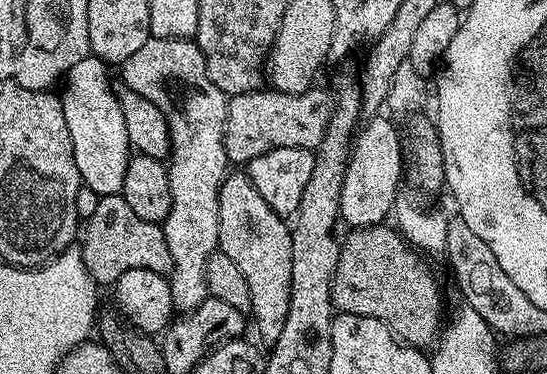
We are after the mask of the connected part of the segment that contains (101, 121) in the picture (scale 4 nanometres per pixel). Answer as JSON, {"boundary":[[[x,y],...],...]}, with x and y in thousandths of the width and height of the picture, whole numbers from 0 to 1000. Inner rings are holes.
{"boundary":[[[159,150],[146,160],[146,171],[132,171],[132,182],[122,187],[110,241],[117,324],[124,332],[124,364],[132,364],[132,406],[150,473],[150,495],[168,503],[168,513],[181,524],[223,516],[227,460],[234,460],[241,420],[227,299],[219,294],[216,259],[208,254],[205,206],[194,187],[199,187],[196,168]]]}

